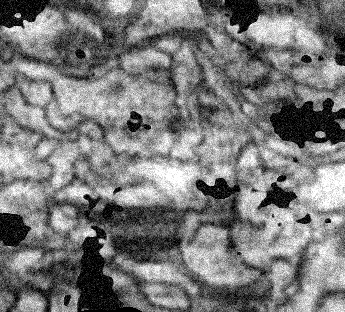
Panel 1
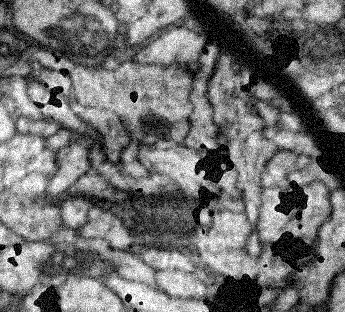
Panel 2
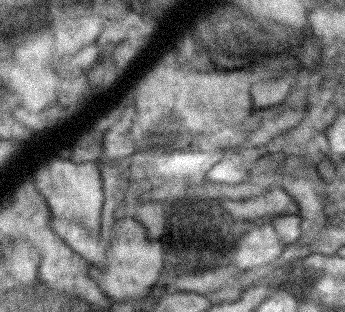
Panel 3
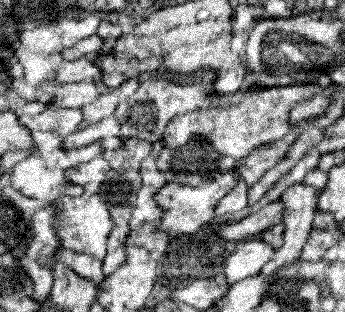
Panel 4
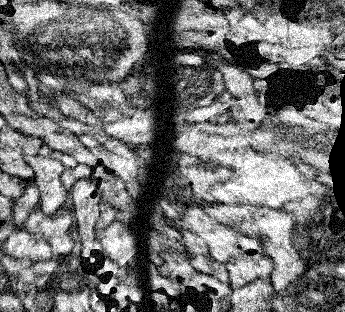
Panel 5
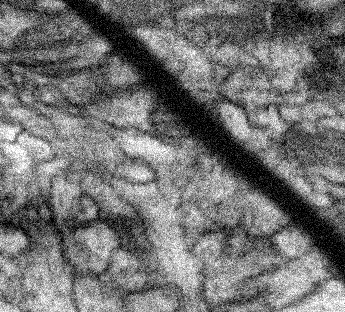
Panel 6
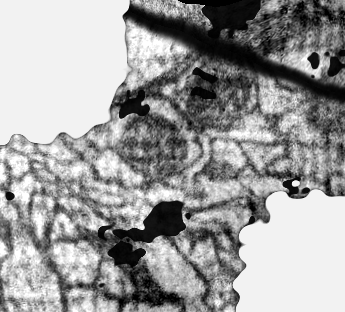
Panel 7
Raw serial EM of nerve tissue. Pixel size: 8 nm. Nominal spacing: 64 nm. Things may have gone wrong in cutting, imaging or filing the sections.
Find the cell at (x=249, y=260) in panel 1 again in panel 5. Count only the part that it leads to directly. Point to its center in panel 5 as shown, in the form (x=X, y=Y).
(x=243, y=269)

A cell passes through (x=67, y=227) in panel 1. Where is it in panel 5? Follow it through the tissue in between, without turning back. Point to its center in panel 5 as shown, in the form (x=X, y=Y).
(x=106, y=215)

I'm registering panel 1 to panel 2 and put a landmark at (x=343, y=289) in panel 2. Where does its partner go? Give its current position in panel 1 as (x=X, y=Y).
(x=328, y=308)

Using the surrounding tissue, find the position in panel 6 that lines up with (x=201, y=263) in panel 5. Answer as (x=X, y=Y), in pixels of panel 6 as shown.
(x=241, y=241)

